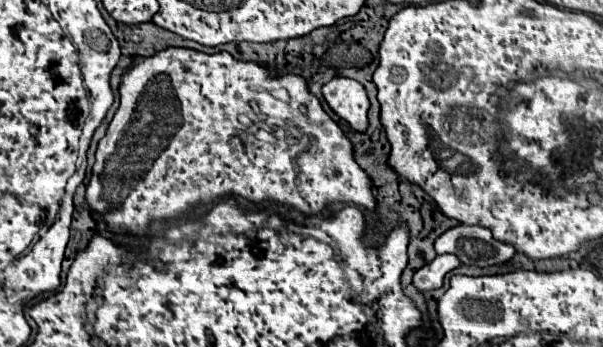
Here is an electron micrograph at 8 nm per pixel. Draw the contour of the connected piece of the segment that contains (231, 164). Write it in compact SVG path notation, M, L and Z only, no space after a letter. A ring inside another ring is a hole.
M167 48L167 50L163 50L163 52L157 52L155 56L151 56L151 58L143 58L137 66L133 66L133 70L129 70L127 74L123 74L123 82L121 82L121 88L119 88L119 94L121 94L121 106L117 108L117 112L115 112L115 116L113 116L113 120L111 120L111 124L109 124L109 128L107 128L107 134L101 138L101 142L99 142L99 146L97 146L96 154L95 154L95 166L93 166L93 176L91 176L91 182L89 182L89 186L87 186L87 202L89 202L89 206L91 208L95 208L101 216L105 216L105 220L107 220L107 224L111 226L111 228L115 228L115 230L129 230L129 232L133 232L133 234L139 234L139 236L143 236L145 234L145 230L147 230L147 226L149 226L149 222L151 220L169 220L169 218L175 218L175 216L179 216L179 214L183 214L183 212L187 212L193 204L197 204L197 202L209 202L209 200L213 200L213 198L217 198L217 196L241 196L247 200L251 200L251 202L265 202L265 200L273 200L273 202L277 202L277 204L287 204L287 206L293 206L293 208L297 208L297 210L301 210L303 214L307 214L307 216L313 216L313 214L317 214L317 212L321 212L325 206L329 206L329 204L335 204L335 202L341 202L341 204L349 204L349 202L345 202L347 198L343 198L343 192L347 192L345 190L345 186L349 186L349 196L351 196L351 178L355 180L355 170L361 170L359 168L359 164L357 162L353 162L351 160L351 146L349 144L341 144L341 142L349 142L347 140L347 136L343 134L343 130L323 112L323 108L321 108L321 104L319 104L319 100L313 96L313 94L307 94L307 84L303 82L303 78L299 78L299 76L293 76L293 74L287 74L287 76L281 76L281 80L271 80L271 76L267 74L267 70L263 70L263 66L259 66L259 64L255 64L255 62L241 62L241 60L235 60L231 54L227 54L227 52L217 52L217 54L203 54L203 52L197 52L197 50L189 50L189 48ZM254 110L261 110L265 116L267 116L267 122L271 126L276 126L277 129L285 129L285 128L297 128L297 130L301 130L305 136L309 136L309 144L305 146L305 148L301 148L299 144L267 144L267 142L259 142L254 137L249 137L246 141L242 141L239 136L235 136L237 129L240 128L239 116L243 113L247 113L250 115L250 119L255 120L252 115L254 115Z

